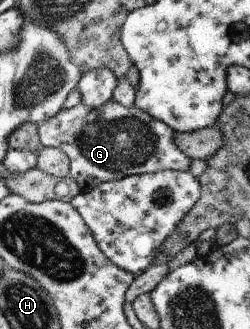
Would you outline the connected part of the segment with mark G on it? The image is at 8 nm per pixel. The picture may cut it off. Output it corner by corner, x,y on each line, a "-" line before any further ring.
114,100
98,108
74,102
39,124
38,128
42,145
56,147
66,153
69,176
78,183
81,192
128,175
163,170
189,171
192,162
173,141
176,134
173,128
136,105
126,108

